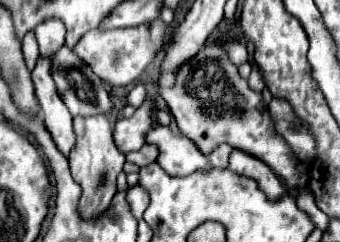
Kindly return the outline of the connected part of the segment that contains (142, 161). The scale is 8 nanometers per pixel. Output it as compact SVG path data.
M144 144L140 150L126 154L126 162L136 164L138 168L152 164L156 158L158 158L158 150L156 150L156 146L150 146L150 144Z

